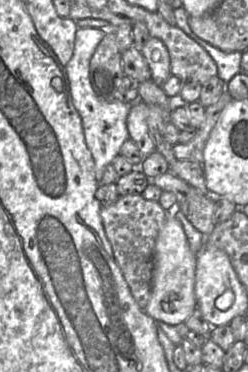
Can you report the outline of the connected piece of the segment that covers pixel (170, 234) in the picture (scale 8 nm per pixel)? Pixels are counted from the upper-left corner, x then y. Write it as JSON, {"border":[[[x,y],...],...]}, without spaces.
{"border":[[[167,216],[154,247],[151,294],[144,311],[157,323],[185,325],[197,309],[195,271],[196,253],[190,249],[181,221],[176,216]]]}

